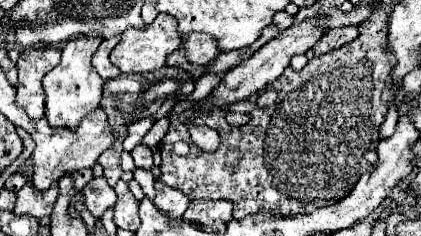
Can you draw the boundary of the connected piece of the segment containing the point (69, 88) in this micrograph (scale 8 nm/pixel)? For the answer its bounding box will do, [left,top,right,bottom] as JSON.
[42,37,102,131]

